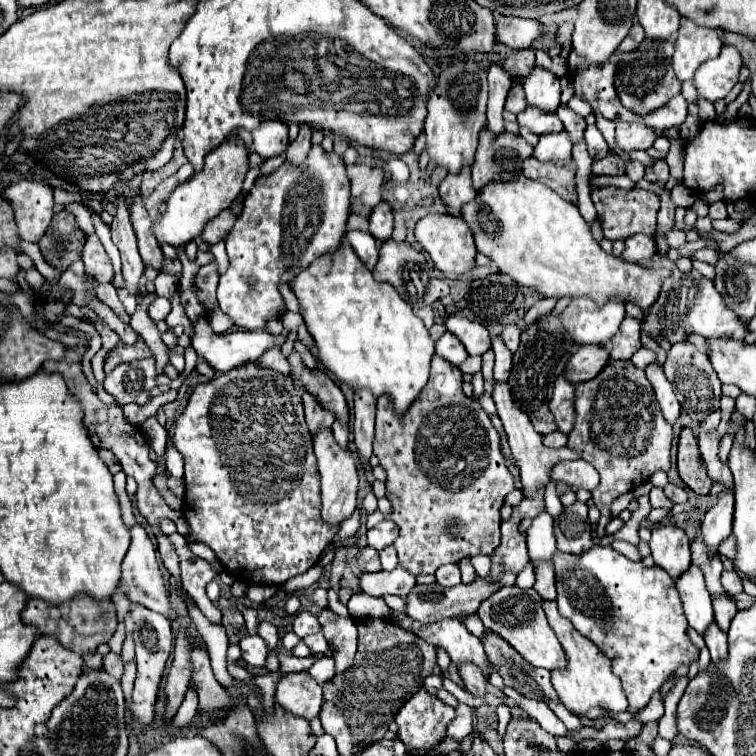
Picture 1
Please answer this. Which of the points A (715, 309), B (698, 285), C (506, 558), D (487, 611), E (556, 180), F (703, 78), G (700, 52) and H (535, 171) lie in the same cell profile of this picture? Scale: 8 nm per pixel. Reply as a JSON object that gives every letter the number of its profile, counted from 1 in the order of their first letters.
{"A":1,"B":1,"C":2,"D":3,"E":4,"F":5,"G":6,"H":4}

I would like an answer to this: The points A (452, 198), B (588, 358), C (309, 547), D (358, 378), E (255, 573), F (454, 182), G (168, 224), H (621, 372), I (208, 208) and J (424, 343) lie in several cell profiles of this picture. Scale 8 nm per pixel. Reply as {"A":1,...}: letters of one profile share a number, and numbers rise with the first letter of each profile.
{"A":1,"B":2,"C":3,"D":4,"E":3,"F":1,"G":5,"H":6,"I":5,"J":4}

